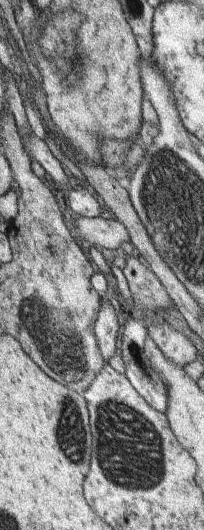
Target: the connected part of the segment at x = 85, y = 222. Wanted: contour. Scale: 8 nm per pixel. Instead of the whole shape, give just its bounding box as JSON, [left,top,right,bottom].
[76,217,130,249]

